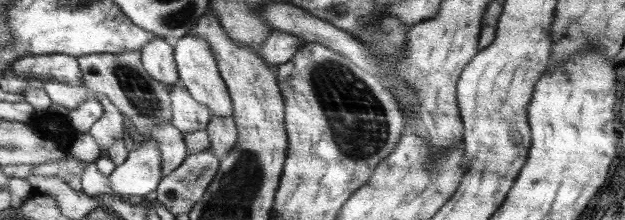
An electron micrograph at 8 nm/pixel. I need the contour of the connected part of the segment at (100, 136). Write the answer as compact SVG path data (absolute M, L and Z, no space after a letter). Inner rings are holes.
M93 91L93 94L102 103L105 112L103 112L103 116L98 121L95 121L89 132L86 133L95 139L95 143L101 150L105 149L107 151L113 143L124 139L123 116L105 94L95 91Z

